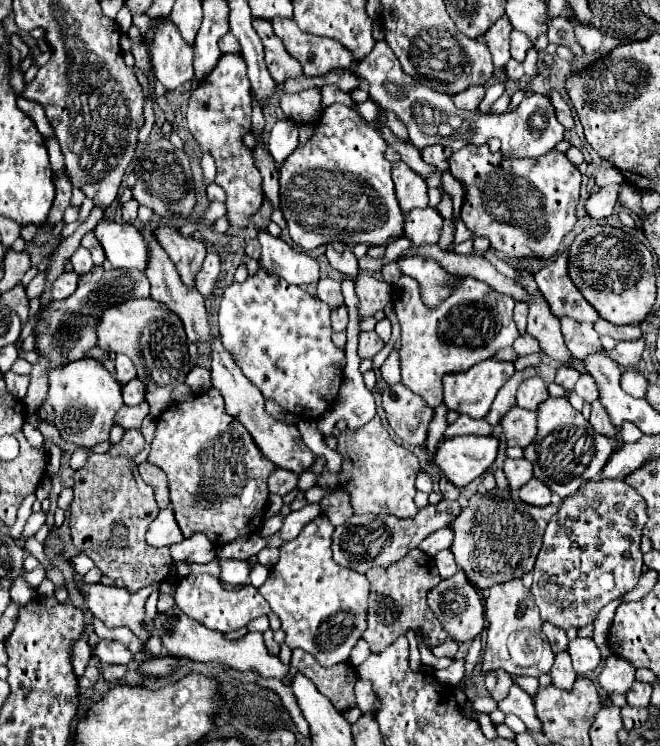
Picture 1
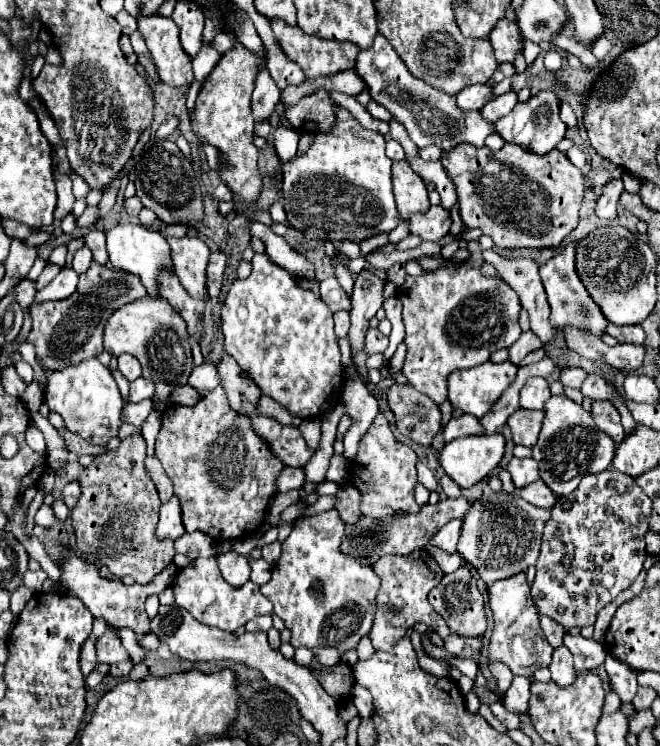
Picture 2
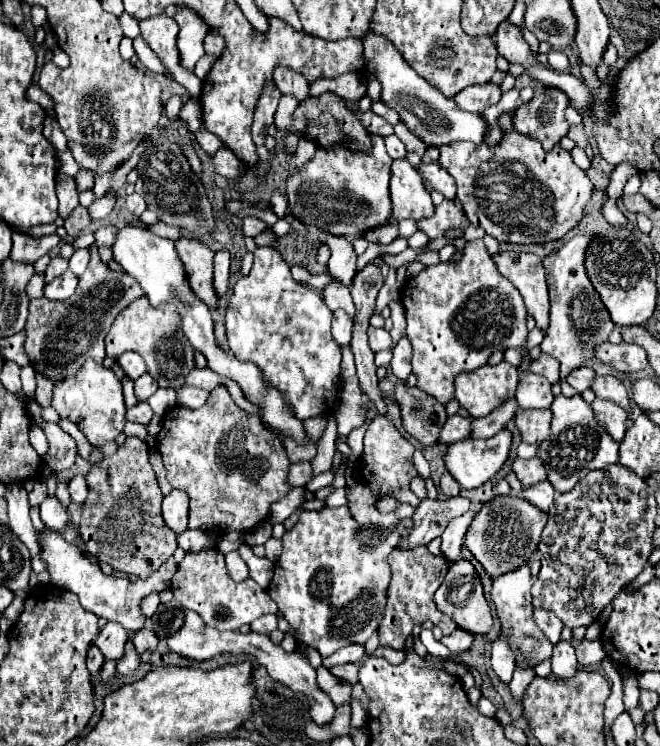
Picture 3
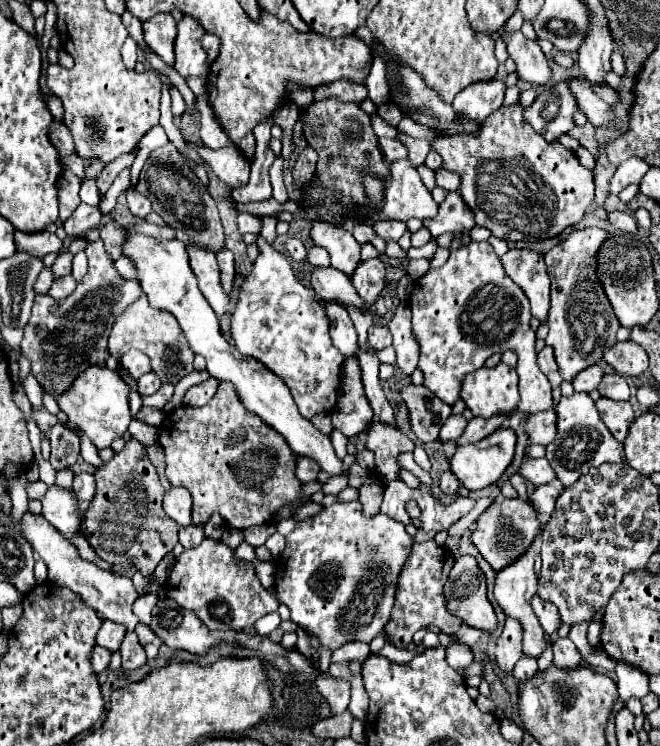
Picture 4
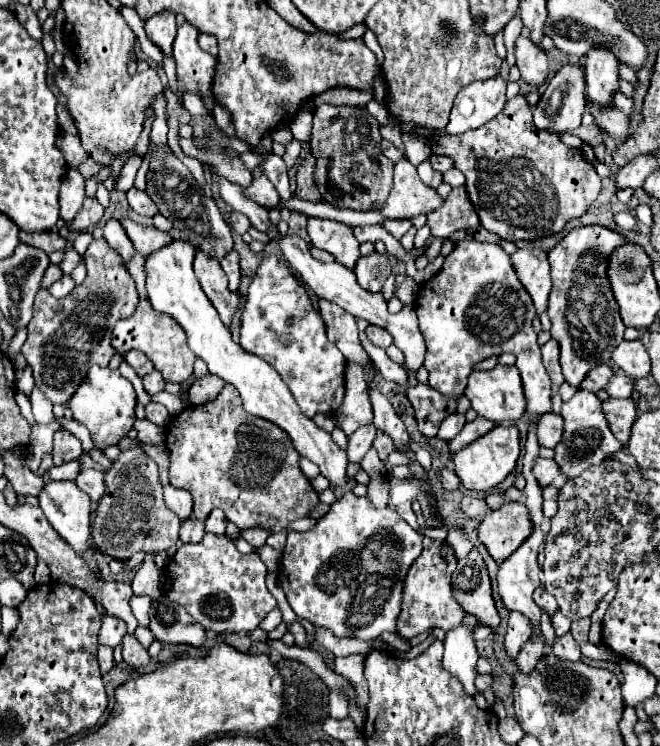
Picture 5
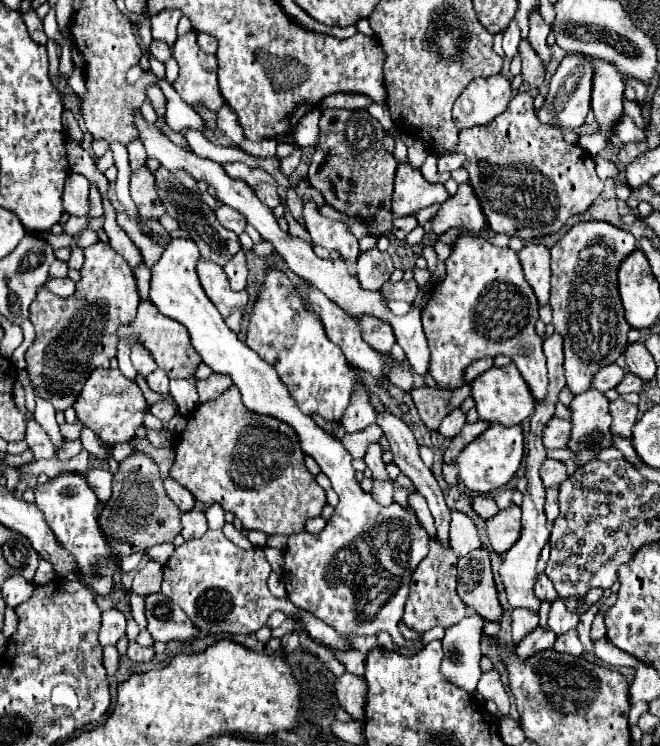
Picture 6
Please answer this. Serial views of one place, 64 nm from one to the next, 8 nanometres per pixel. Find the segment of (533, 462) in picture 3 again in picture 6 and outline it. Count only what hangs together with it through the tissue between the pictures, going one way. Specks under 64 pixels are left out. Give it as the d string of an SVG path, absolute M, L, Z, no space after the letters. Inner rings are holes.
M544 460L544 464L540 466L540 478L544 482L546 488L550 486L560 486L560 482L566 480L566 464L558 462L558 460Z

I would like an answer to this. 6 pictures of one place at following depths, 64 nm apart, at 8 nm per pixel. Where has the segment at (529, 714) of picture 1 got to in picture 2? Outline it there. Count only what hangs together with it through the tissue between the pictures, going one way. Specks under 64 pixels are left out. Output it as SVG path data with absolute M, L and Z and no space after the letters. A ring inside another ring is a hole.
M514 676L512 686L508 688L502 706L508 712L516 714L526 714L528 716L528 700L530 700L530 682L524 676Z

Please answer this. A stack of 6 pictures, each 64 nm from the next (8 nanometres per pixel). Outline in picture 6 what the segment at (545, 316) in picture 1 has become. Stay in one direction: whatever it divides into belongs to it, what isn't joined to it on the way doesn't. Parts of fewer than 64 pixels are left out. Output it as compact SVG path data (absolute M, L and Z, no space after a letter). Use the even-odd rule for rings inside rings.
M526 244L518 252L524 278L536 292L540 306L548 304L550 294L550 250L542 244Z

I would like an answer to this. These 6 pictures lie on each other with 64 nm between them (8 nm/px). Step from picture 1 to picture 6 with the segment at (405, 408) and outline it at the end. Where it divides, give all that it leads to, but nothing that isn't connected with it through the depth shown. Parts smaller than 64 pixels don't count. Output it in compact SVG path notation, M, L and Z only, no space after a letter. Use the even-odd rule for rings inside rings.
M466 384L454 392L430 388L430 386L420 386L420 388L412 388L410 396L418 408L422 424L428 430L438 430L442 418L446 418L448 412L456 410L462 404L462 400L470 396L470 386Z

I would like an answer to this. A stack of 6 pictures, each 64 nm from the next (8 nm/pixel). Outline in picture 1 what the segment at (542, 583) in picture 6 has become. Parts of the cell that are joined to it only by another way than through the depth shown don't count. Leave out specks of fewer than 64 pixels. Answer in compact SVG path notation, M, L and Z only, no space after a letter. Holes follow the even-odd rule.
M544 622L544 634L546 634L546 638L548 638L550 648L552 648L554 654L568 650L568 642L570 642L570 640L568 640L568 636L566 636L564 630L560 630L560 628Z

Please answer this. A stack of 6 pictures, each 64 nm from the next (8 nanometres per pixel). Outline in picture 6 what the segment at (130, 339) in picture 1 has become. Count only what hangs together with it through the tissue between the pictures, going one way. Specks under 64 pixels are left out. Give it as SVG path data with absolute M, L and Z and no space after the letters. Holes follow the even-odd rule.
M150 300L140 302L140 308L136 312L136 320L124 324L124 328L118 328L118 332L120 332L120 342L124 342L136 334L138 342L144 348L148 348L148 352L152 352L152 358L156 360L158 368L162 368L168 374L168 378L190 378L190 376L194 376L196 366L202 362L200 356L192 350L186 328L180 322L160 314Z

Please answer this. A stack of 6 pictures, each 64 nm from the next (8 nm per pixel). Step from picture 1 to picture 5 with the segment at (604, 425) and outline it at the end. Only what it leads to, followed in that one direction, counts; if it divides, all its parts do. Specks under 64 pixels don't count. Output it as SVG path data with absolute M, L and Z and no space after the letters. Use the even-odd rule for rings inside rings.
M608 398L602 402L604 408L604 416L608 420L608 428L612 430L612 434L626 444L630 438L630 428L636 420L636 404L626 398L626 400L616 400L616 398Z

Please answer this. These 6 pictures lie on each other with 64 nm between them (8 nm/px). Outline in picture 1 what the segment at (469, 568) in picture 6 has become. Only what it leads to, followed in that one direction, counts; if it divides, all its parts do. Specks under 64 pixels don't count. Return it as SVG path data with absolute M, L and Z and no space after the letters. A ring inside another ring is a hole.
M458 572L452 578L442 580L434 590L430 590L430 594L428 594L428 606L434 612L434 616L442 622L444 630L448 632L448 636L452 640L456 640L456 642L472 642L474 636L480 634L486 628L484 606L482 606L480 594L468 582L468 578L464 576L464 572Z

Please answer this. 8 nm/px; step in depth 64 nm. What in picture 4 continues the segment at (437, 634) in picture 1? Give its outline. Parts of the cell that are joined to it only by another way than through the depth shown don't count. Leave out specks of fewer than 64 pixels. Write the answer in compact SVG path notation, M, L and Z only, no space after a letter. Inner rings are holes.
M434 540L420 542L416 544L416 548L412 548L408 560L404 562L404 568L400 570L400 580L396 582L396 604L384 628L384 634L388 636L392 646L406 648L414 632L424 626L438 626L444 634L454 634L460 628L460 618L452 616L446 610L446 600L442 594L442 586L448 578L448 572L452 570L452 564L454 556L448 554L442 546L436 546Z

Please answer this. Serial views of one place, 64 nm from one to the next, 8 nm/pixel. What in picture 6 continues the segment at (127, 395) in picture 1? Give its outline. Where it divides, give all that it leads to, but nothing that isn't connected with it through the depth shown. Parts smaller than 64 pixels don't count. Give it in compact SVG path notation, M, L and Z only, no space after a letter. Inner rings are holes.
M160 368L154 370L152 374L148 374L148 376L146 376L146 382L148 382L150 390L154 390L154 392L158 392L158 394L168 392L168 376L166 376Z

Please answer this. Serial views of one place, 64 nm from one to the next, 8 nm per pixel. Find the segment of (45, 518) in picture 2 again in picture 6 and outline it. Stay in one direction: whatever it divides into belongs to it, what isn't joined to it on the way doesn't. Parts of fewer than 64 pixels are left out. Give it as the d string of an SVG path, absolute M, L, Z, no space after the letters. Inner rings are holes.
M66 472L48 480L46 484L36 488L36 506L46 516L46 522L56 534L60 546L74 554L78 562L78 578L88 584L96 594L108 596L108 592L112 592L114 588L114 574L118 572L118 568L112 560L114 552L110 550L104 534L98 528L100 506L96 494L86 484L86 478L82 474Z

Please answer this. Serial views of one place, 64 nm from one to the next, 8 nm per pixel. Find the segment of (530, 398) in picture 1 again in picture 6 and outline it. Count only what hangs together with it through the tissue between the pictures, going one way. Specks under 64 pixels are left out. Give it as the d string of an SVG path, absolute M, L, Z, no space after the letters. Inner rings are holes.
M458 238L446 260L446 278L430 290L428 304L422 310L432 378L440 388L456 390L464 386L464 372L474 360L504 354L518 366L538 404L548 392L548 376L542 338L534 330L536 320L538 300L524 280L516 252L496 248L482 238Z

